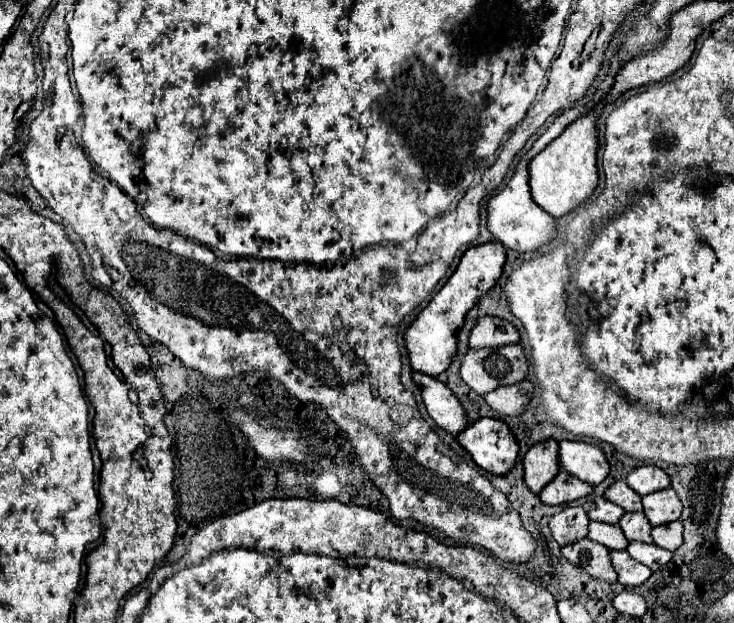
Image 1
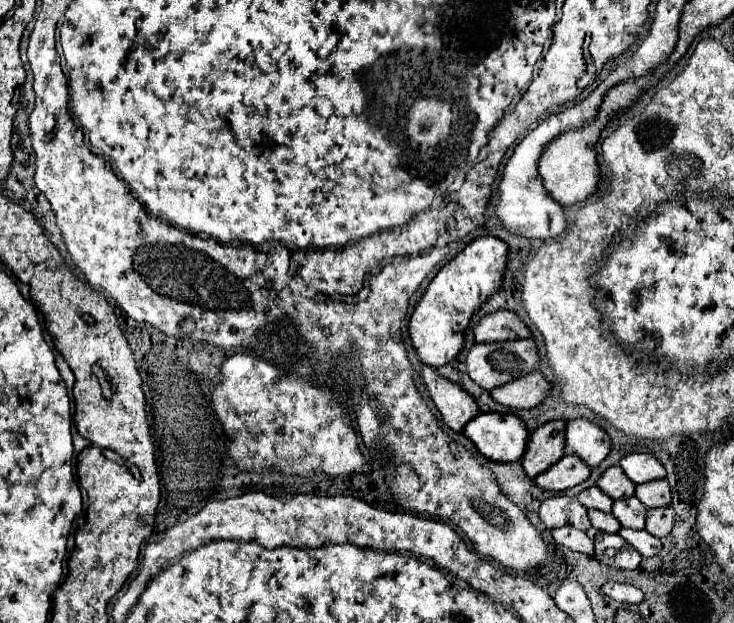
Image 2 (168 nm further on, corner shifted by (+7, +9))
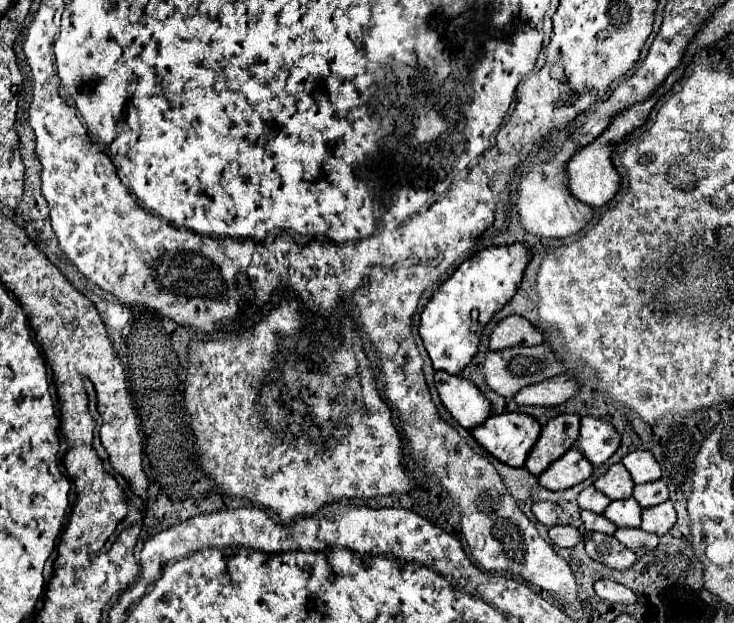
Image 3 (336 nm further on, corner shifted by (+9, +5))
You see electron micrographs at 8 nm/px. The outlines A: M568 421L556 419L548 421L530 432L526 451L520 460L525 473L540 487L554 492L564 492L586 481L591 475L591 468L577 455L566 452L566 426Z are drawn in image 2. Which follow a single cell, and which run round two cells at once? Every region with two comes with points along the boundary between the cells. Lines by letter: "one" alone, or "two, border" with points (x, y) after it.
A: two, border (566, 452), (555, 464), (543, 470), (534, 480)

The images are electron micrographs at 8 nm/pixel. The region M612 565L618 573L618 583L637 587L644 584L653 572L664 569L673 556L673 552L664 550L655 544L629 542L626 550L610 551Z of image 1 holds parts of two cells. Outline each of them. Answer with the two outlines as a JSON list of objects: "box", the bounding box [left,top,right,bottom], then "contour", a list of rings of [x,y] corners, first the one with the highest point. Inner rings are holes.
[{"box":[626,542,673,572],"contour":[[[629,542],[626,547],[627,554],[637,560],[640,564],[656,572],[664,569],[673,556],[673,552],[664,550],[655,544],[644,544],[643,542]]]},{"box":[610,550,653,587],"contour":[[[612,550],[610,551],[612,565],[618,573],[618,583],[628,586],[637,587],[644,584],[653,571],[650,568],[640,564],[637,560],[633,560],[627,550]]]}]

